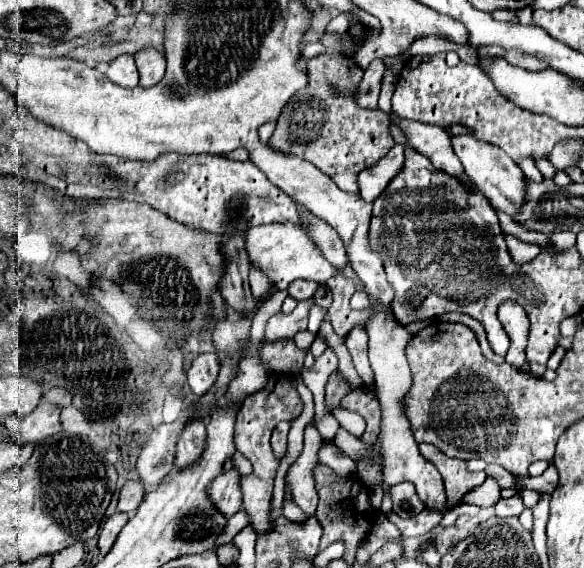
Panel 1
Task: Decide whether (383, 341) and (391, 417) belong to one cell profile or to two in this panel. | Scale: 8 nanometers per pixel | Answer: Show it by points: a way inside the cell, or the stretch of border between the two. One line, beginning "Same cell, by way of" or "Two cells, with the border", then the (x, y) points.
Same cell, by way of (389, 379)

